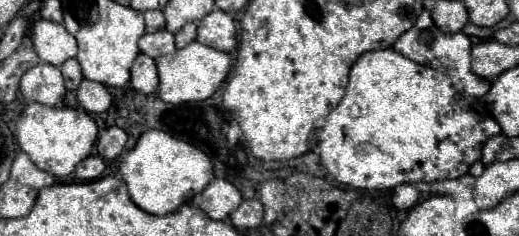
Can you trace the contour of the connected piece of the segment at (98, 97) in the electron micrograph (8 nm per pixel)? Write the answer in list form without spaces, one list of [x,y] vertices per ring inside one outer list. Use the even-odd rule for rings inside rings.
[[[83,78],[77,88],[77,98],[87,112],[105,112],[111,106],[111,94],[105,84]]]

